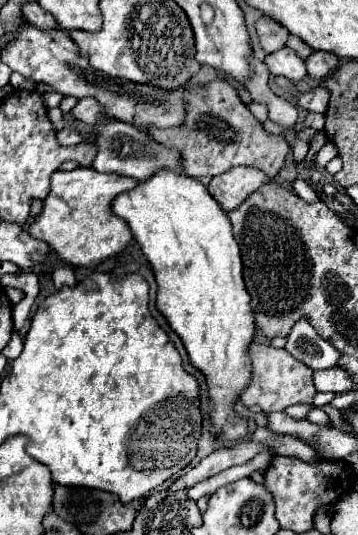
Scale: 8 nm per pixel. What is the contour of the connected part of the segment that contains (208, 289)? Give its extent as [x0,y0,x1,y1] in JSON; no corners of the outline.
[112,169,256,439]

